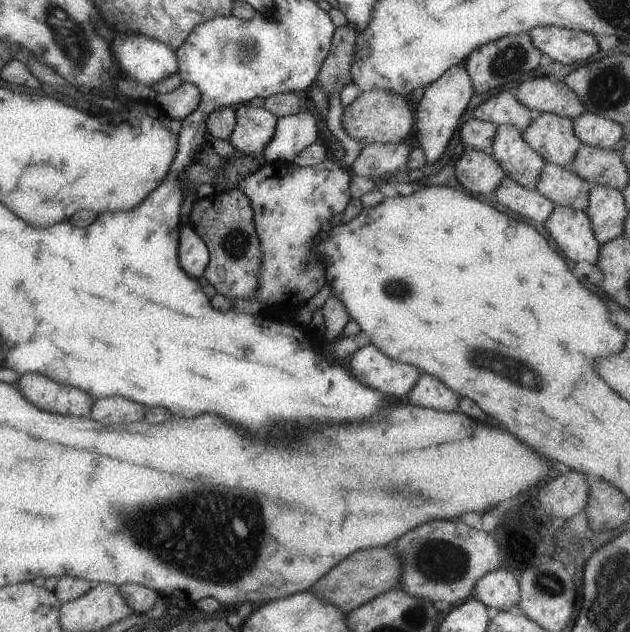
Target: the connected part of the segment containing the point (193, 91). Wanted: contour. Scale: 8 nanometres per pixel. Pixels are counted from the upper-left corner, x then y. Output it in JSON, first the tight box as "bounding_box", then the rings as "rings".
{"bounding_box":[154,82,200,119],"rings":[[[181,82],[170,91],[157,92],[154,98],[164,116],[182,119],[198,107],[200,92],[194,84]]]}

